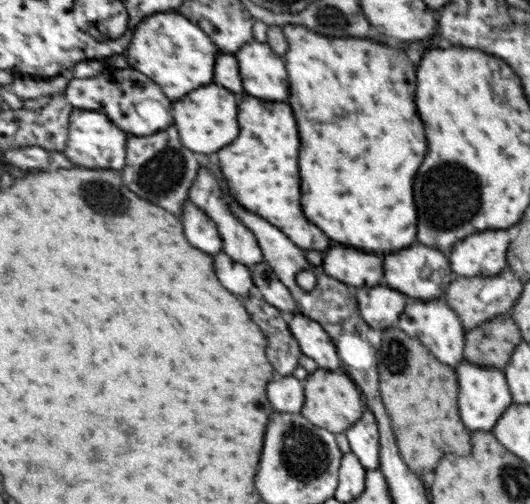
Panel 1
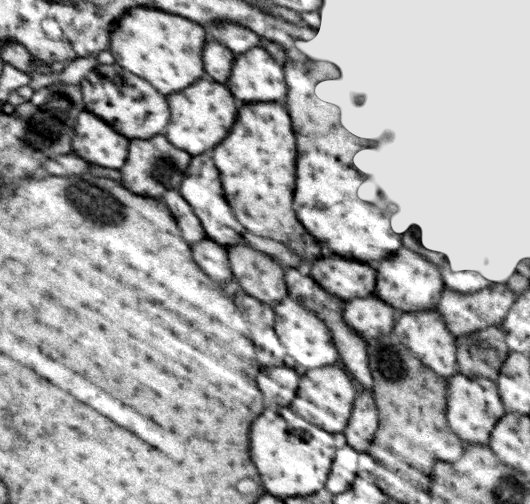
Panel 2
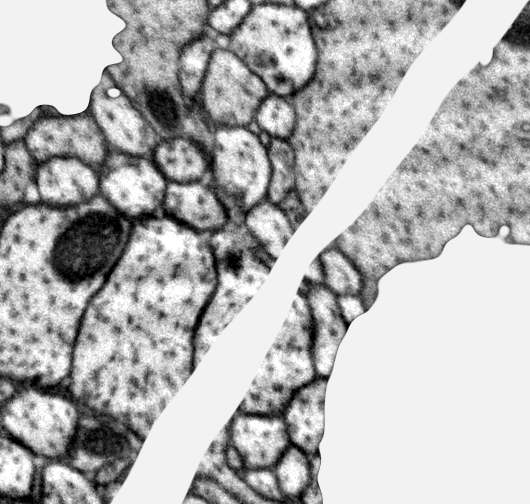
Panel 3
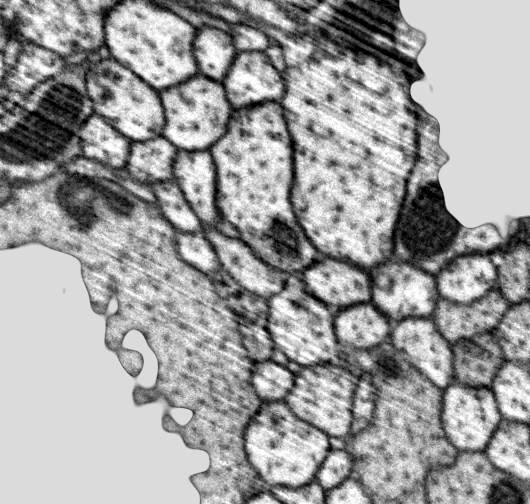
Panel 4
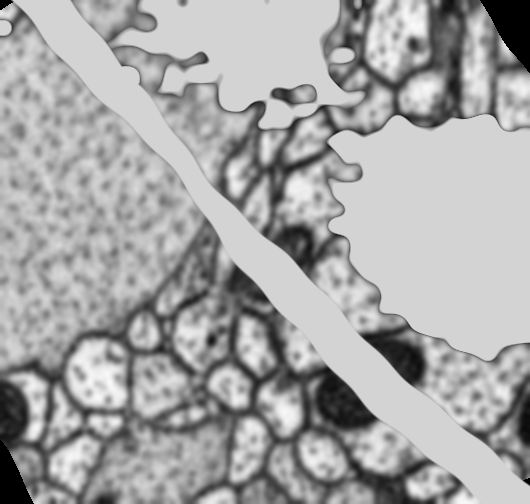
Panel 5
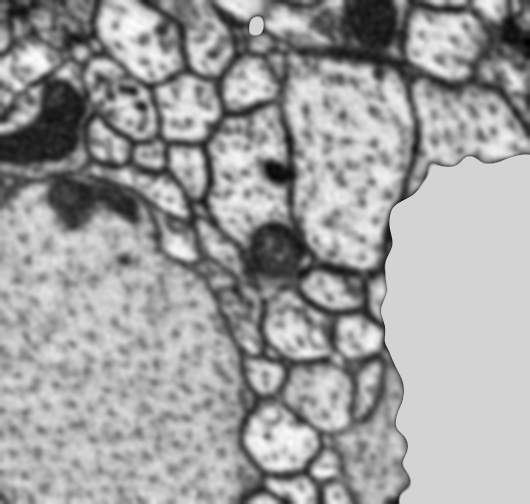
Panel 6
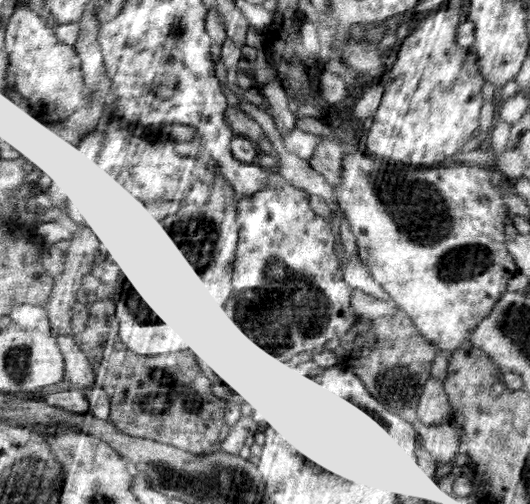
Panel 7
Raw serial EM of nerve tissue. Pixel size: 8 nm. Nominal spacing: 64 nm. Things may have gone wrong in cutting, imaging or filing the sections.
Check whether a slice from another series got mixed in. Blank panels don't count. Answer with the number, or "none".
7

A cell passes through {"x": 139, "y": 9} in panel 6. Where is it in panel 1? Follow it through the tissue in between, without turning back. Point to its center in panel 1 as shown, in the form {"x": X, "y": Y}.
{"x": 173, "y": 52}

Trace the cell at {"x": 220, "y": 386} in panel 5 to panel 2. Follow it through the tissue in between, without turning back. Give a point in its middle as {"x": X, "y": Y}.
{"x": 371, "y": 317}

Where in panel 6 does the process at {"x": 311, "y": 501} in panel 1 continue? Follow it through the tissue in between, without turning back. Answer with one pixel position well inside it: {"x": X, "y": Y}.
{"x": 280, "y": 444}

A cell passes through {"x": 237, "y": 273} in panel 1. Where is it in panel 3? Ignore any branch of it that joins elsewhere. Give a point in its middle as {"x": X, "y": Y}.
{"x": 340, "y": 275}

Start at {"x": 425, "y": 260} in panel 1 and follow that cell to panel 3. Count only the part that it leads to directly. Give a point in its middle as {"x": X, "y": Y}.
{"x": 135, "y": 185}

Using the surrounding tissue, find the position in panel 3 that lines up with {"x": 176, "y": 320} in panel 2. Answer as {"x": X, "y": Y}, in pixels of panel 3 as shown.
{"x": 387, "y": 220}

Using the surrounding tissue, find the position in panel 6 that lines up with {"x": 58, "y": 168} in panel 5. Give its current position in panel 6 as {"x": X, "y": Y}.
{"x": 85, "y": 376}

